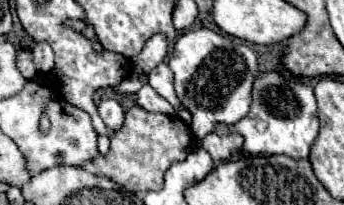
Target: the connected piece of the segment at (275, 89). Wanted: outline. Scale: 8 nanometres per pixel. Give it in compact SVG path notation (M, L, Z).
M287 72L259 74L253 84L253 102L249 114L237 124L217 124L215 128L217 134L225 134L227 130L235 130L245 136L245 154L283 154L293 160L307 160L311 154L311 146L319 136L319 118L313 88L301 80L295 80Z

